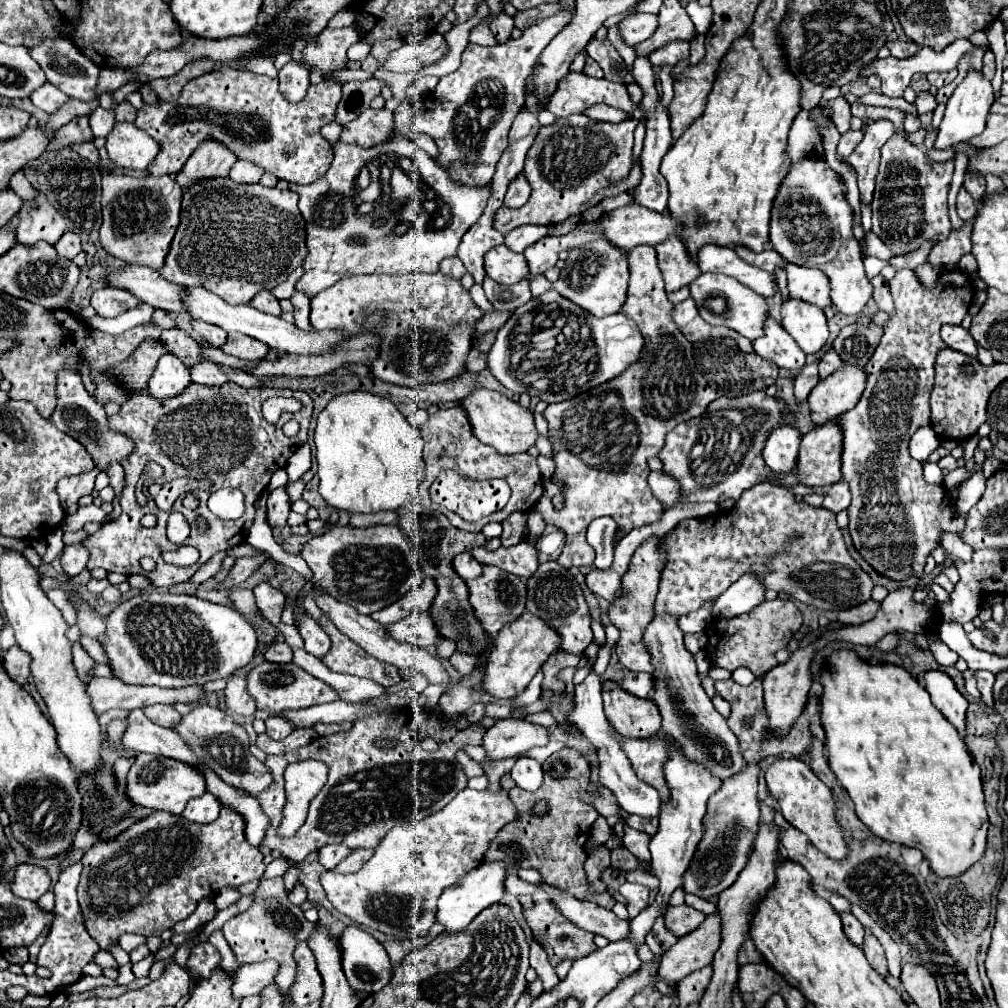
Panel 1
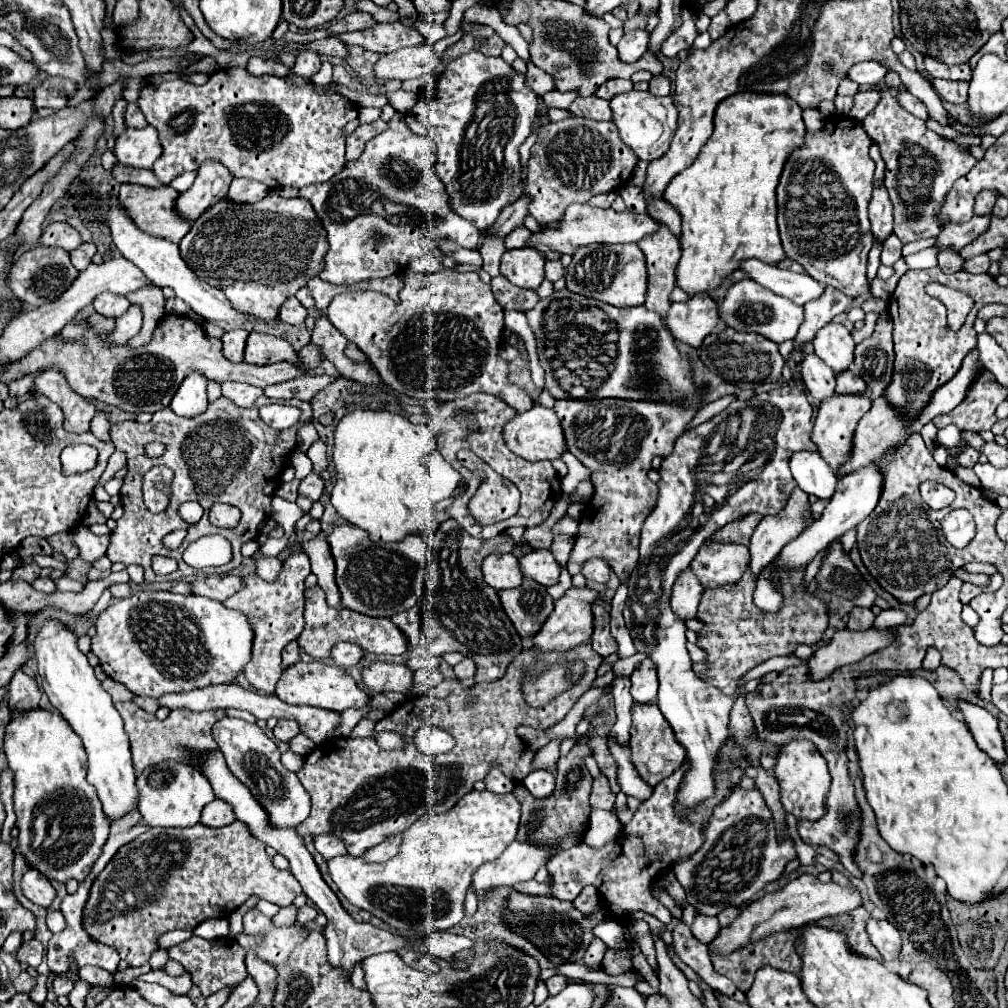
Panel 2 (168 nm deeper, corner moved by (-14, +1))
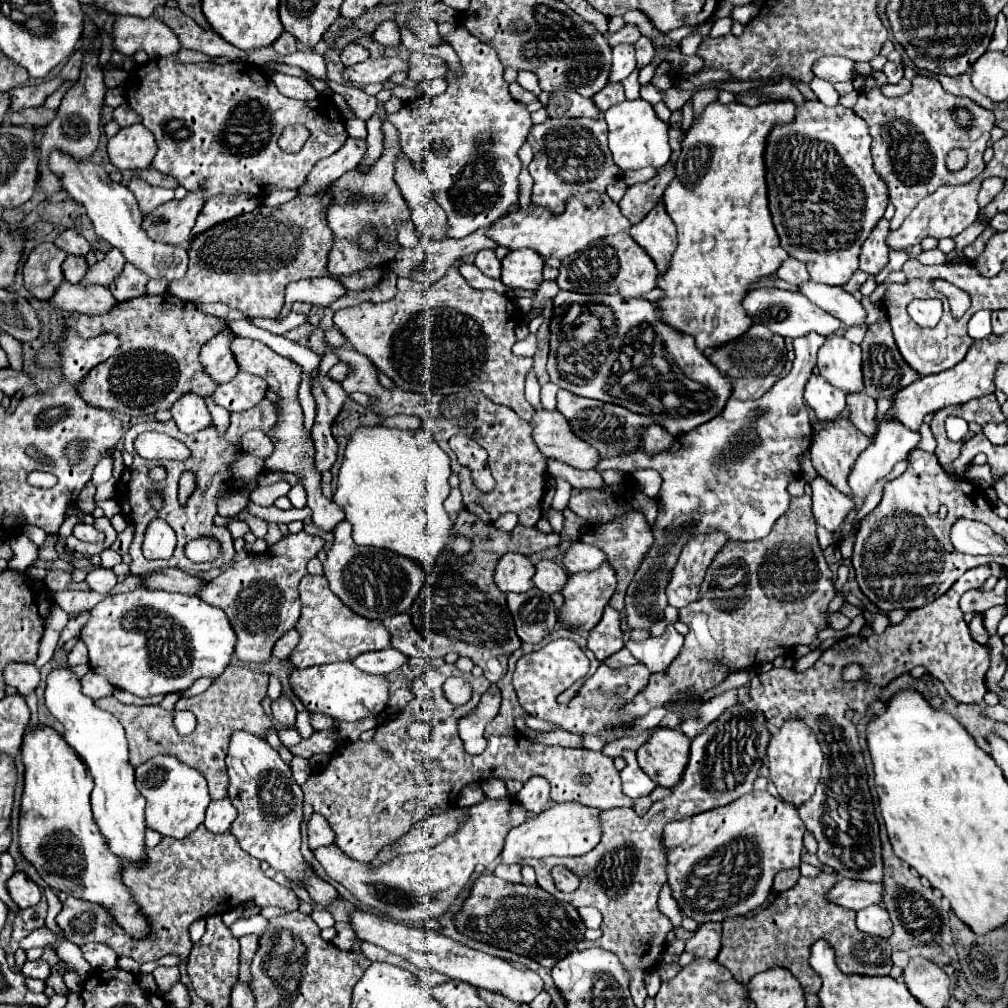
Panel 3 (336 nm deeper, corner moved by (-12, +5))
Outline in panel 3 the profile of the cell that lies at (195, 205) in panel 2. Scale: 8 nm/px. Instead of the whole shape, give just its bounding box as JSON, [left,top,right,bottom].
[142,190,206,244]

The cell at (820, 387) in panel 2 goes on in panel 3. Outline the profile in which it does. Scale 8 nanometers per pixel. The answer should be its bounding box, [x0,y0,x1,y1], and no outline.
[804,374,846,420]

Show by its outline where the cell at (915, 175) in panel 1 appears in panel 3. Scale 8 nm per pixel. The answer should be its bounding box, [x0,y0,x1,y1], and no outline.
[854,74,996,232]

